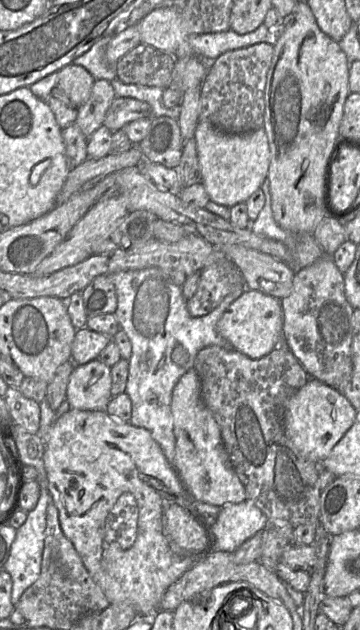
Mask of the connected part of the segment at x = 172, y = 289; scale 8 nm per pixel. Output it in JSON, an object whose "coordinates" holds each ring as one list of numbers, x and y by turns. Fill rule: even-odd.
{"coordinates":[[158,267,118,272,111,274,110,277,117,295,117,309,114,315,120,325,120,330,126,333,132,344,132,355,128,360,129,374,126,385,126,393,132,401,132,416,129,422,133,426,147,429,160,445,168,462,174,467,175,436,171,412,173,389,182,375,194,367,194,360,201,349,212,345,227,350,234,349,230,342,217,332,217,323,227,308,248,288,246,285,238,285,239,288,235,288,228,294,211,313,202,317,193,317,187,308,187,300,183,296,182,287,176,285],[177,347,183,347,189,353,189,360,184,366,179,366,172,360,172,353]]}

